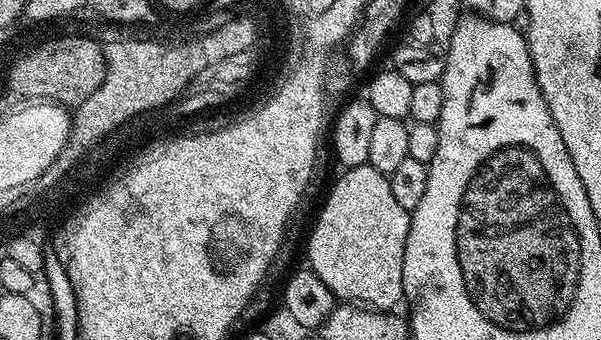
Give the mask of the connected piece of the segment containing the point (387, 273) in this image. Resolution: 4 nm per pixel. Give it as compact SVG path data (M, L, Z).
M369 165L364 167L352 167L341 172L343 175L334 183L334 188L326 195L326 200L322 203L322 208L318 211L318 220L314 223L314 228L310 231L310 240L306 243L306 255L310 258L309 270L316 273L316 277L328 284L339 300L349 301L355 305L365 305L371 309L394 309L397 303L403 302L402 282L404 281L404 249L408 241L408 229L410 228L411 212L404 210L396 201L396 196L392 194L392 185L389 178L378 172L377 169Z

